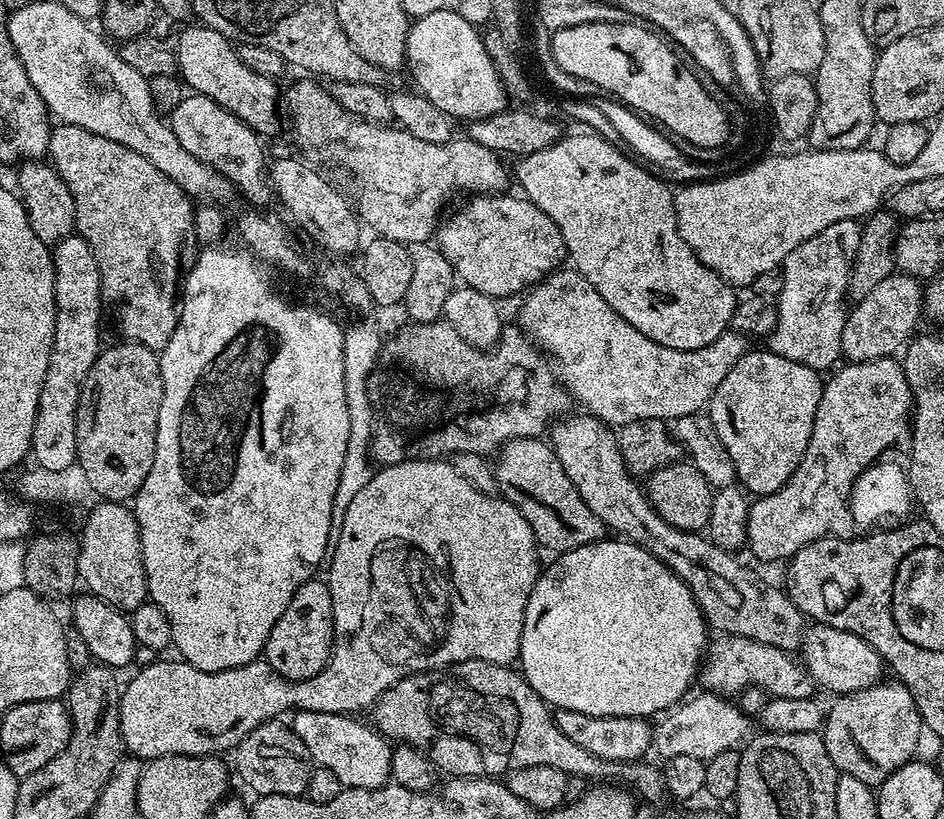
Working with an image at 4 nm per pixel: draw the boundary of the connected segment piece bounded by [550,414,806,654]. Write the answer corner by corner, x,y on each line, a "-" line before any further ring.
591,414
572,415
565,415
551,425
550,443
556,452
558,462
562,462
570,482
574,482
578,494
582,494
582,502
586,502
586,506
590,506
594,518
603,522
609,533
642,546
650,554
654,554
654,558
658,558
658,562
662,562
670,571
678,574
678,578
682,578
682,582
686,582
690,594
694,594
696,605
699,606
709,629
717,628
715,631
725,636
750,638
754,642
762,642
766,646
781,648
783,652
795,653
804,638
806,617
803,612
798,610
798,606
794,606
787,591
780,589
779,592
774,585
763,584
742,561
732,557
735,555
729,549
719,548
707,535
700,532
683,532
670,526
652,509
645,489
641,485
639,488
636,485
639,483
630,475
626,462
622,458
617,433
596,416

